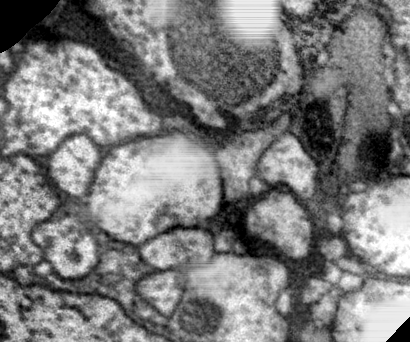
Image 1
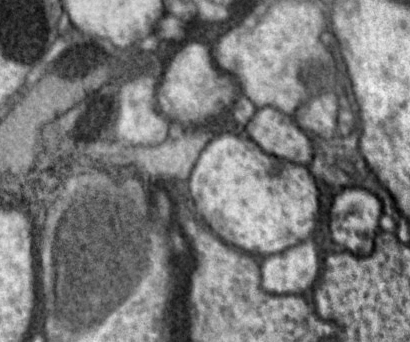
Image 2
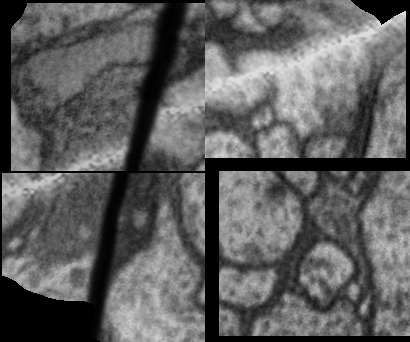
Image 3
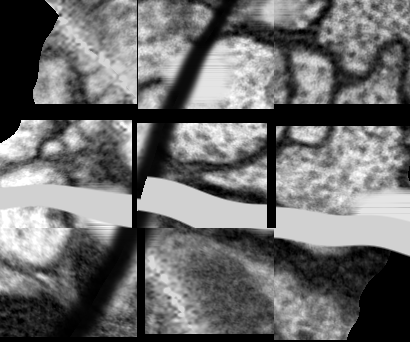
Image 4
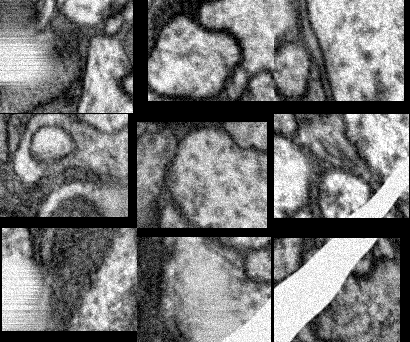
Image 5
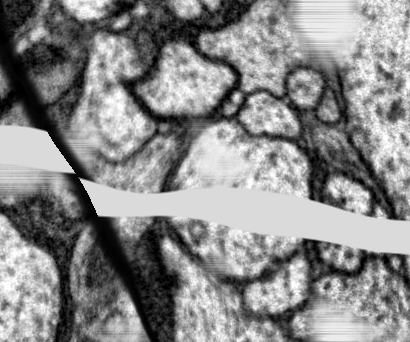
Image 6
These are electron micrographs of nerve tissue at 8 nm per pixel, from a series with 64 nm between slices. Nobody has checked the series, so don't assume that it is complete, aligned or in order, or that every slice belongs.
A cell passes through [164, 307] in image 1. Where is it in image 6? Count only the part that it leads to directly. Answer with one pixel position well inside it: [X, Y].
[304, 84]

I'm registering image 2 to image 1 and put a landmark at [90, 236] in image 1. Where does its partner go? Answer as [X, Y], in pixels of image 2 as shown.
[331, 210]

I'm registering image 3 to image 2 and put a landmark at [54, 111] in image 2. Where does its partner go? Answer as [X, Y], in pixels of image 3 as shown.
[134, 57]

